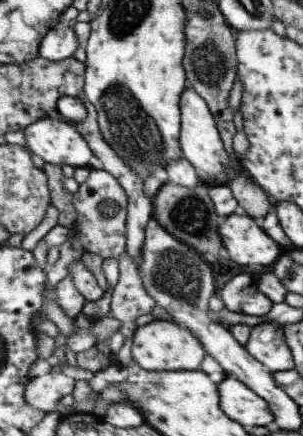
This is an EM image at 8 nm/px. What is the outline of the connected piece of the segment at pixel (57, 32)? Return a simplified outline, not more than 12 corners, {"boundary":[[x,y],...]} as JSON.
{"boundary":[[58,23],[43,35],[37,56],[71,57],[79,46],[73,30]]}

